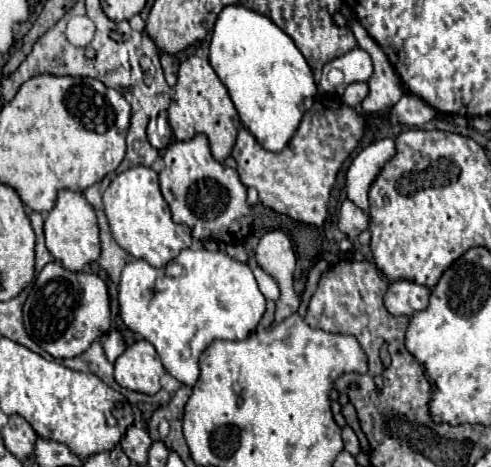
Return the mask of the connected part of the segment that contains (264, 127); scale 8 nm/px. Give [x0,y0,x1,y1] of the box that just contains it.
[208,6,318,152]

